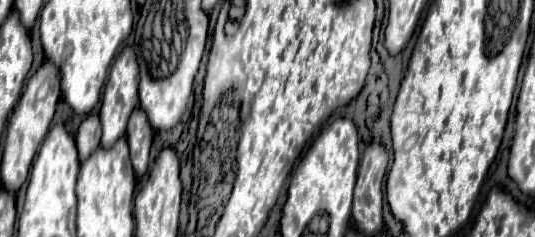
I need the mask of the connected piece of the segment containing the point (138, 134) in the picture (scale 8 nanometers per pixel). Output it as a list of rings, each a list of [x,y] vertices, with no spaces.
[[[136,108],[130,116],[128,122],[128,132],[126,132],[128,144],[130,144],[130,156],[132,156],[132,166],[138,178],[142,178],[148,172],[150,164],[150,146],[154,138],[154,130],[150,128],[146,112]]]

